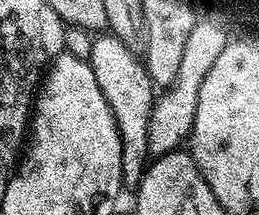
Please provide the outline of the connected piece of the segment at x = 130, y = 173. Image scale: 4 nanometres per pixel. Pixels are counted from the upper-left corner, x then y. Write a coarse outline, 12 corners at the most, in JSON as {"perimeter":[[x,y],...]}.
{"perimeter":[[111,32],[87,61],[114,112],[124,186],[150,162],[154,87],[141,55]]}

